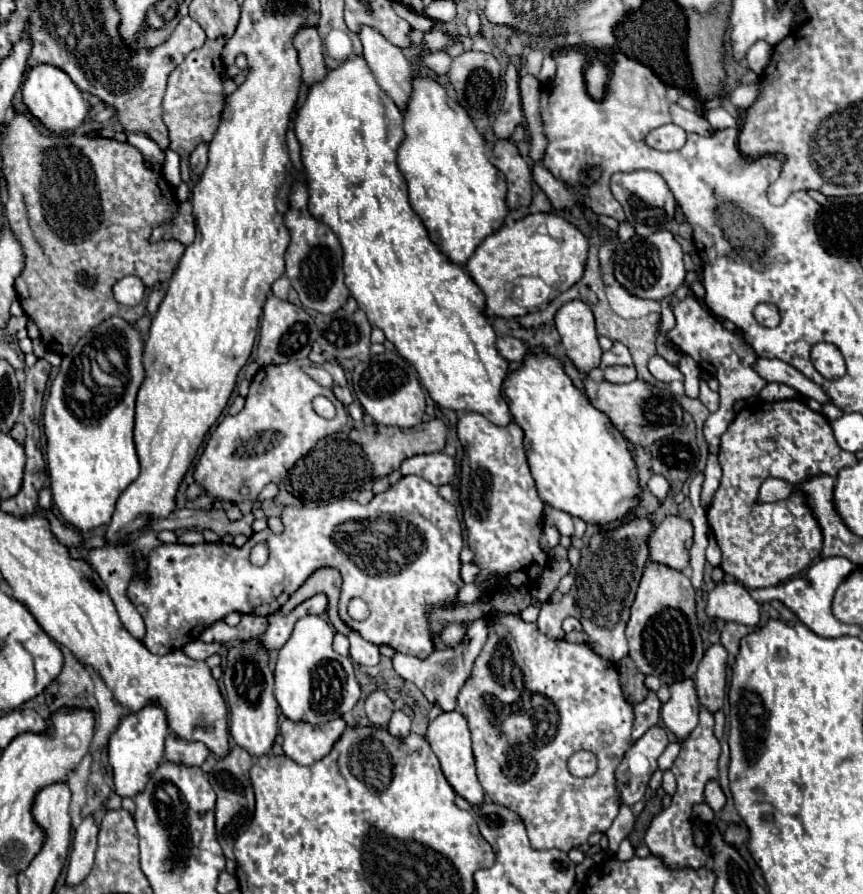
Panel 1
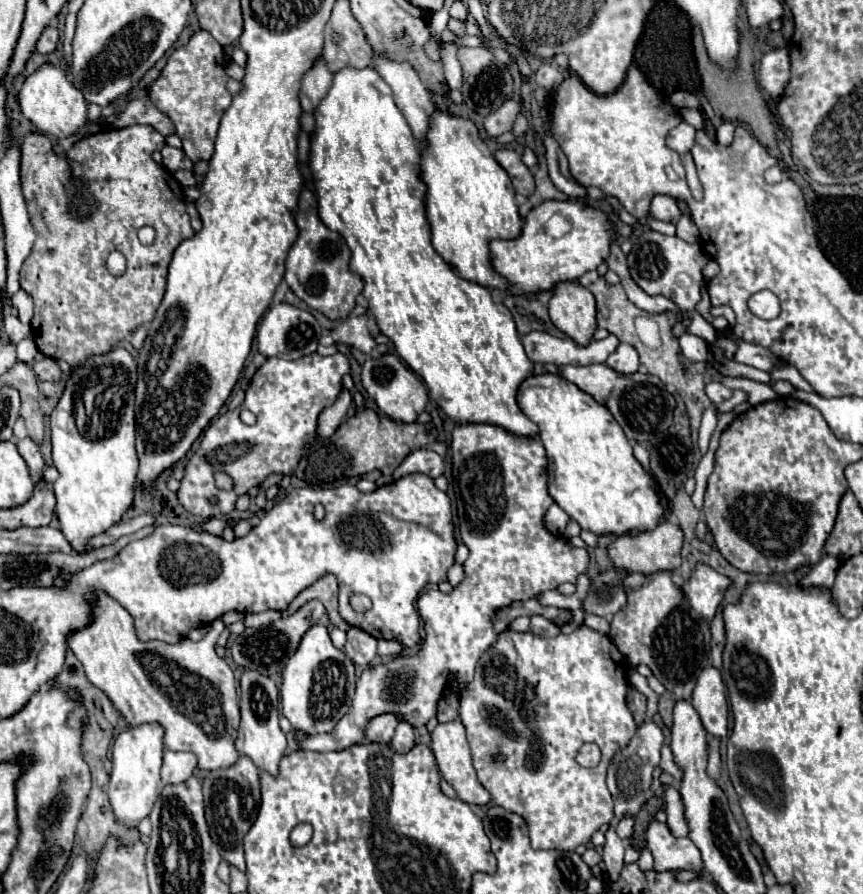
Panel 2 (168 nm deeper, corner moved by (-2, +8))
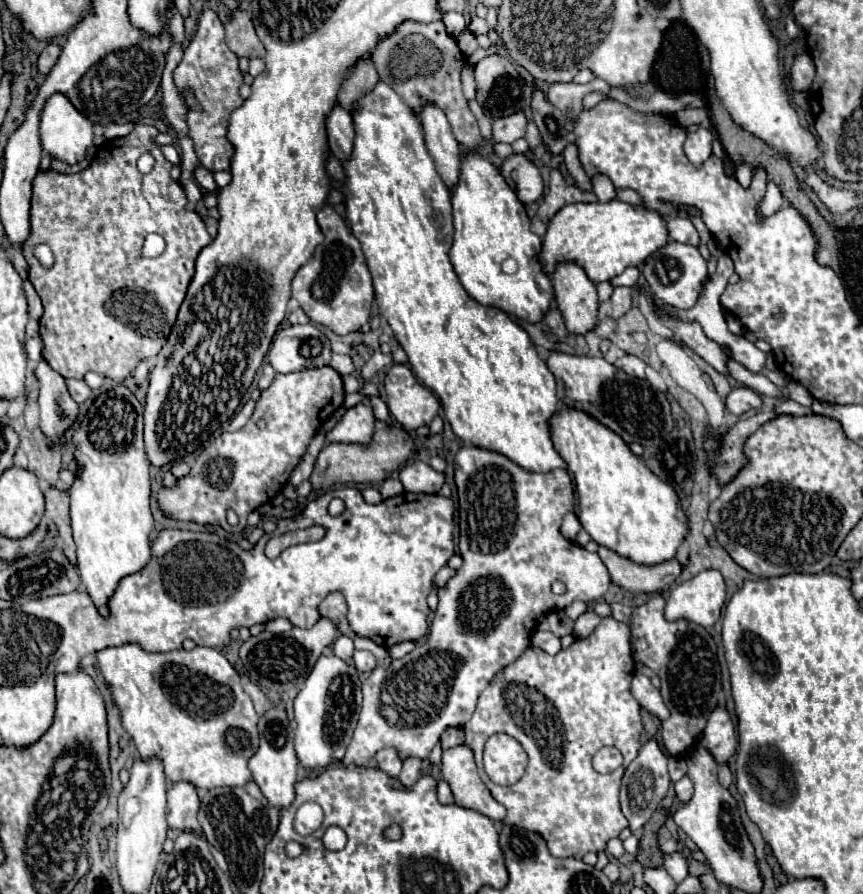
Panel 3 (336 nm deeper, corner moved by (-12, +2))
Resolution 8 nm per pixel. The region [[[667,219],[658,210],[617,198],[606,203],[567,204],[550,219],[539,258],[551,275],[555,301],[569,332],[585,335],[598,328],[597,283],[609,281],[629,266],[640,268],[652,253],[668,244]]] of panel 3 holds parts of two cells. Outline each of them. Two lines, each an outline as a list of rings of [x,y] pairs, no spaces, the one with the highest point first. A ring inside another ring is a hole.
[[[617,198],[606,203],[567,204],[547,225],[540,262],[549,275],[559,262],[574,261],[584,268],[592,282],[609,281],[629,266],[640,268],[652,253],[668,244],[667,219],[658,210],[650,210],[643,204],[628,204]]]
[[[574,261],[559,262],[551,272],[551,280],[567,330],[585,335],[598,328],[597,283],[588,278],[584,268]]]

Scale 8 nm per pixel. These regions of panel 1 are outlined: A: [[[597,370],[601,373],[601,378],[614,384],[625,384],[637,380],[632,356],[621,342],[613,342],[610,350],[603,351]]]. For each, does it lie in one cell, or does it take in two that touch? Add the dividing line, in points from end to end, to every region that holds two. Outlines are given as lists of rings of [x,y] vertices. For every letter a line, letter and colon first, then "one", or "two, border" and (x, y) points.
A: two, border (633, 365), (610, 365), (600, 372)

